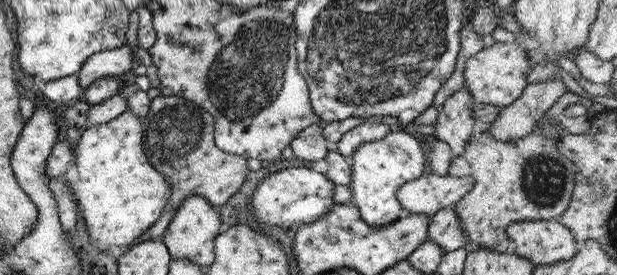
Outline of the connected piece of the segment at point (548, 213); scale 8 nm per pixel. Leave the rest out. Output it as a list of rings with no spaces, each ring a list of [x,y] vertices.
[[[569,91],[563,93],[543,114],[531,132],[513,142],[497,142],[485,131],[472,134],[464,147],[464,153],[452,158],[448,168],[449,176],[474,178],[469,192],[453,205],[461,230],[466,235],[465,250],[485,247],[493,252],[510,251],[511,242],[505,228],[515,222],[557,219],[569,204],[575,186],[576,166],[557,152],[557,140],[549,140],[539,129],[541,123],[557,120],[563,110],[571,104],[579,104],[586,111],[593,101],[583,101],[583,97]]]

